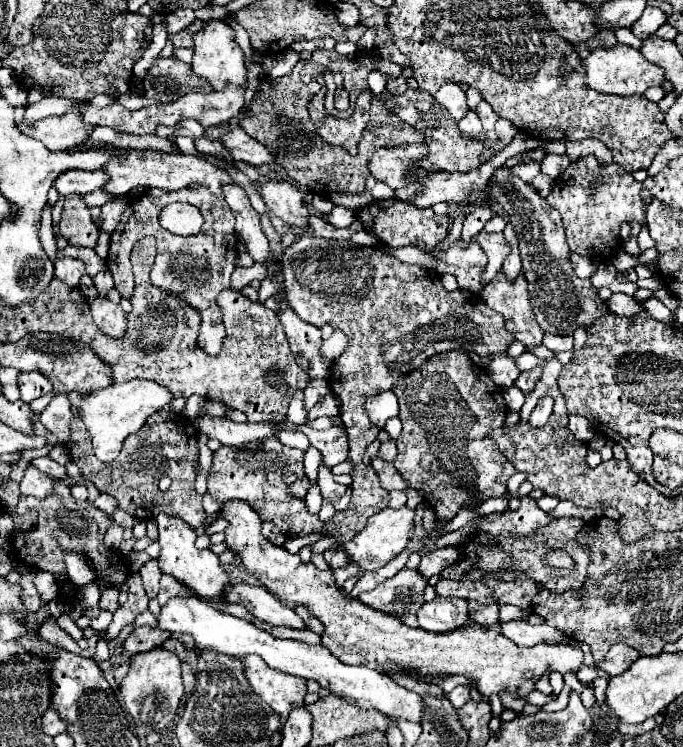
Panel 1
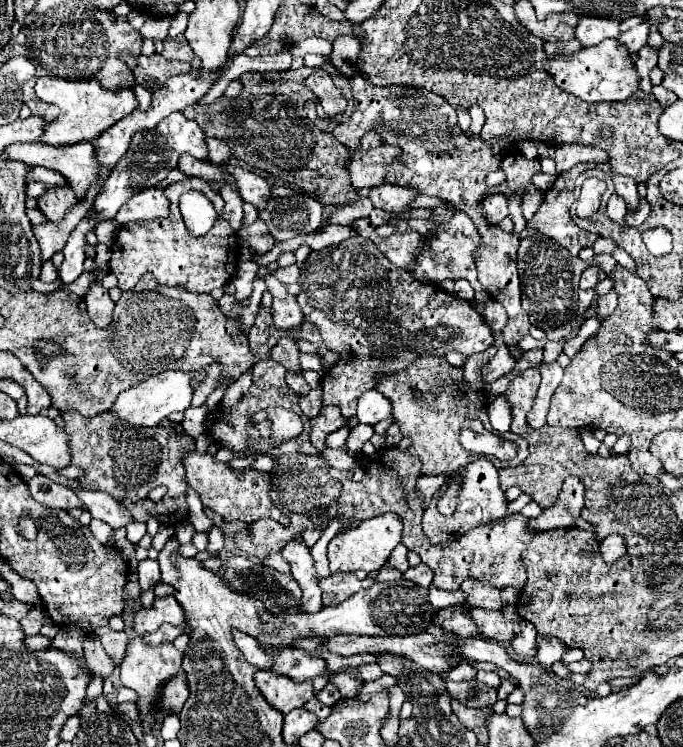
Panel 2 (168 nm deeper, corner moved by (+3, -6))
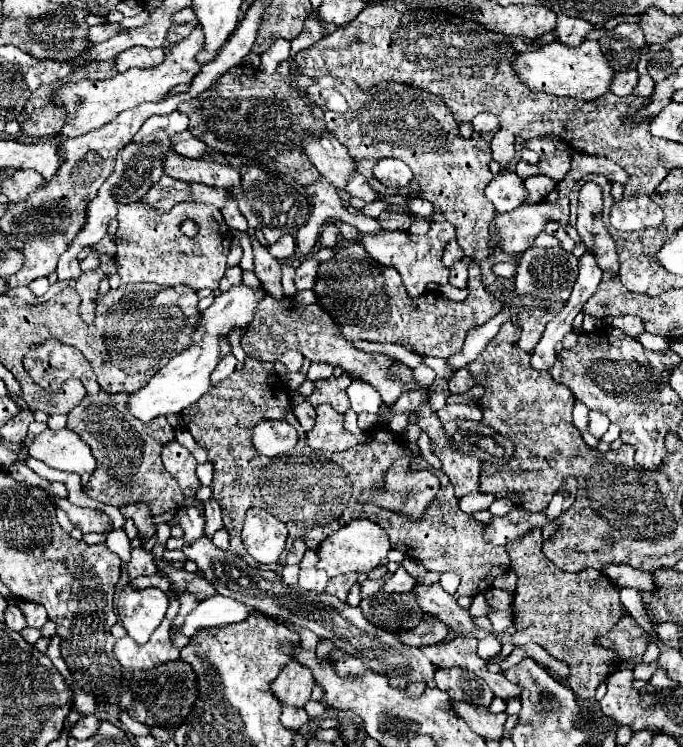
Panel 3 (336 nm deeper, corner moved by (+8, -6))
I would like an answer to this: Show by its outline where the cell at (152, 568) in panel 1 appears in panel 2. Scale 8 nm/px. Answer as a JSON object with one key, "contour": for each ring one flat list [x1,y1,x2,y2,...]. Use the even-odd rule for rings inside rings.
{"contour":[[143,559,143,561,139,561,137,573,139,573,141,591,147,591,149,587,153,587,159,581,159,575,161,575,159,573,159,563,155,559]]}

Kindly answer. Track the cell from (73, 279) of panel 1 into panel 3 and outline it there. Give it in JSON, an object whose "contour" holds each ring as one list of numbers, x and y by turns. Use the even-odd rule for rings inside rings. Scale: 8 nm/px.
{"contour":[[174,111,168,115,154,115,154,117,146,119,144,125,138,129,138,133,132,137,132,141,118,151,114,171,110,173,106,183,98,189,98,195,94,197,94,201,90,201,84,211,84,215,86,215,84,227,76,233,72,245,60,255,60,261,56,267,58,279,78,279,80,277,80,273,82,273,80,265,78,265,80,249,86,245,98,243,106,235,108,223,116,217,120,205,142,199,148,193,148,189,160,181,160,177,164,173,164,155,168,151,172,151,172,141,170,141,172,135,186,131,186,129,188,129,188,117,184,113]]}

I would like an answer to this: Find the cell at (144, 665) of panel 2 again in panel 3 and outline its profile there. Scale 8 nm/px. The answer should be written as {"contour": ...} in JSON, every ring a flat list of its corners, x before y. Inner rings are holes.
{"contour":[[164,619,146,645,138,645,128,635,122,637,114,645,114,655,118,663,128,671,146,671,168,661,176,661,178,649,170,641,170,621]]}

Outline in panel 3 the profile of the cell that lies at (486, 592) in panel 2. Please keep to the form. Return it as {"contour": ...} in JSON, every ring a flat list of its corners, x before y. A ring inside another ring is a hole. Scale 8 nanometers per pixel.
{"contour":[[488,589,486,599,494,609,500,609,500,611,511,611,512,609,512,593,508,593,508,591]]}

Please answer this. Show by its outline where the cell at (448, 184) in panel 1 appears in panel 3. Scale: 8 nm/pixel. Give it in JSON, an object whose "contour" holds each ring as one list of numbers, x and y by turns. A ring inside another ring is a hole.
{"contour":[[354,173,354,177,350,177,350,181,346,185,346,193,354,195,354,197,360,197,366,203,376,201,376,197,378,197,378,193,368,185,368,181,360,173]]}

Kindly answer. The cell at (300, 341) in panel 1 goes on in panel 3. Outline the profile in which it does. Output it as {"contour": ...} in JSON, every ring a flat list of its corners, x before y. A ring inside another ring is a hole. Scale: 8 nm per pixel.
{"contour":[[252,239,254,249,254,273,260,279,266,293,270,293,274,299,284,299,282,283,280,283,280,263,268,253,268,249]]}

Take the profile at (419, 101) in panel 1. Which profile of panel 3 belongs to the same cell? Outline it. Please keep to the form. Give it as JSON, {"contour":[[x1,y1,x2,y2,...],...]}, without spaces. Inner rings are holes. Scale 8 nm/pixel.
{"contour":[[324,76,318,79,318,83,308,87,306,93,310,101,322,107,328,131,344,147,348,147,350,157,358,163,358,173,362,173,378,193,390,193,390,189,372,175,372,169,380,159,394,157,412,169,412,193,418,191,420,199,430,201,446,221,458,225,456,239,464,249,464,255,480,265,484,289,502,301,504,307,510,307,516,293,514,277,498,277,492,271,492,255,506,251,494,243,492,219,496,209,484,197,484,189,494,177,488,169,488,163,492,161,490,143,484,139,460,137,458,123,454,121,442,97,412,89,410,85,378,83,376,87,364,91,354,81],[338,94,344,97,344,106]]}

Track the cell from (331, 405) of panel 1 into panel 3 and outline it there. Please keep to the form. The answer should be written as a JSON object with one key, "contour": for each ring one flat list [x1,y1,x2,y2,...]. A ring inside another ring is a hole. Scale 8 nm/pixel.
{"contour":[[318,405,316,407,316,423,312,431,308,431,306,439,312,449,322,451,346,451,356,445,356,439,350,431,342,427,342,413,336,413,330,405]]}

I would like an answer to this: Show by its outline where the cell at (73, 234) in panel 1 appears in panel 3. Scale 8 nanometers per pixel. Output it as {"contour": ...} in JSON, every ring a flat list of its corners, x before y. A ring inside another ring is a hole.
{"contour":[[20,169,18,173,14,173,14,177,6,177,2,181,2,191,8,195,12,203,18,203,18,201,24,201,36,189,46,187,46,183,48,181,40,173,32,169]]}

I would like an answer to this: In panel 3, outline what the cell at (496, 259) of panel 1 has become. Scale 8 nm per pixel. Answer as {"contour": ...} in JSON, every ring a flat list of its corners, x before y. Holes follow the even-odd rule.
{"contour":[[434,221,430,223,430,231,426,235,412,235,408,231,380,231,378,235,358,235,356,241,362,241,366,251,378,263,394,267,400,273,408,295,418,297,424,293,424,287,428,287,430,283,436,283,436,285,448,283,450,269,444,267,442,253,448,241,452,239,456,239,456,227,450,225,448,221,442,221,442,223]]}

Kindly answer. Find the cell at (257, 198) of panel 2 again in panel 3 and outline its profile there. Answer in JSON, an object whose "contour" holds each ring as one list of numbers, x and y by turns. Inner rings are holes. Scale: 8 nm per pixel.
{"contour":[[176,151,166,153,164,173,172,179,180,179,186,183,202,183,208,187,222,187,226,191,242,187,242,175,238,169,218,163,218,161,202,161,182,157]]}

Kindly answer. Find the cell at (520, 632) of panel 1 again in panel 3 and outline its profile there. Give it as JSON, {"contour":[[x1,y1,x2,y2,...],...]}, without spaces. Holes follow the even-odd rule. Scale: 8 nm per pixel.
{"contour":[[440,583,434,585,416,585,414,587,418,593,418,605,440,621,444,621,454,633,458,635,468,635,470,631,478,629,474,623,474,617,470,615,468,609,460,607,454,599,454,595,446,593]]}

